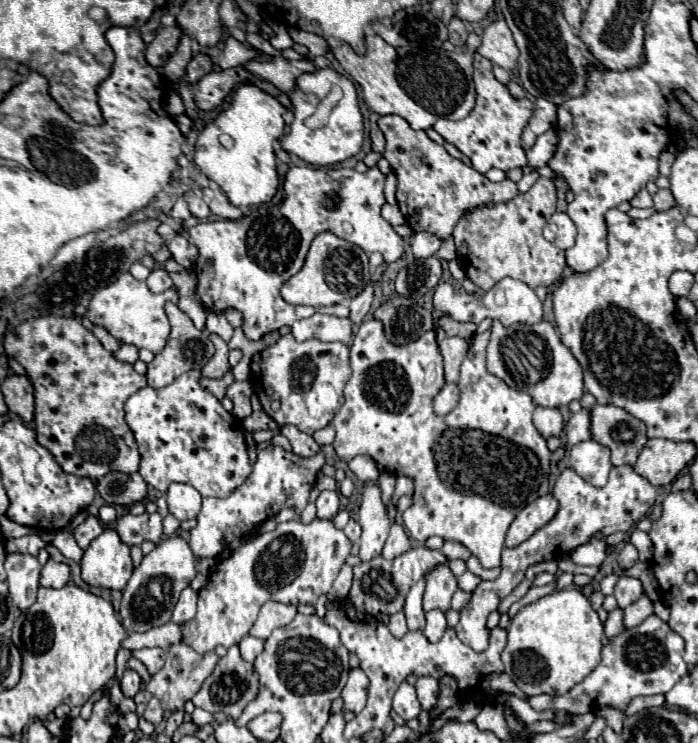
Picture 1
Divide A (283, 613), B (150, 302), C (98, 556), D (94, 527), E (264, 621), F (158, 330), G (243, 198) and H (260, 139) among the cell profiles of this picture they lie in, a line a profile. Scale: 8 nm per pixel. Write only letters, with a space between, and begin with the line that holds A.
A E
B F
C
D
G H

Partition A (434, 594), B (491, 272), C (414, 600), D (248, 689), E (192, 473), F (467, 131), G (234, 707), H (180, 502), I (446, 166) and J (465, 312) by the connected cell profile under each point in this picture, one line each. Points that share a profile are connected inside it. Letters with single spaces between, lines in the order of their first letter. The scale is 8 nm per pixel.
A
B
C
D G
E
F
H
I
J

